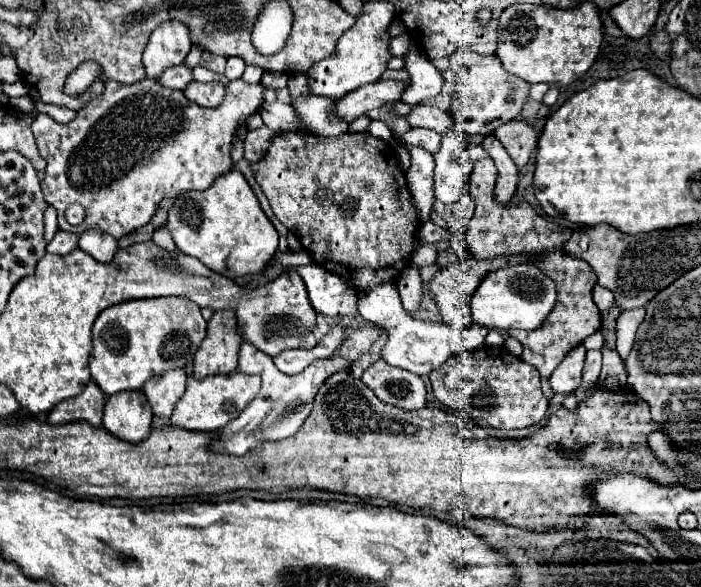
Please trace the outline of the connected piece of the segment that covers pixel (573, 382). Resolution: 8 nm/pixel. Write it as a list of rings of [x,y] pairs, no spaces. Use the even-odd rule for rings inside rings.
[[[585,346],[573,348],[551,376],[551,388],[559,394],[571,394],[581,386],[581,368],[585,362]]]

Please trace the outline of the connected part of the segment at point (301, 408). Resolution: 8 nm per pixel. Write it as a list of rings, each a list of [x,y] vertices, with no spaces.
[[[237,326],[239,336],[241,336],[241,348],[239,348],[239,370],[245,370],[247,374],[257,374],[261,376],[261,390],[257,394],[257,398],[253,398],[253,402],[249,402],[249,406],[227,426],[223,426],[223,430],[215,432],[211,438],[209,448],[213,452],[219,454],[233,454],[233,456],[243,456],[249,450],[265,444],[265,442],[275,442],[275,440],[283,440],[291,434],[295,434],[301,424],[305,422],[305,418],[309,416],[311,408],[313,408],[313,400],[317,390],[323,386],[323,382],[341,370],[349,370],[353,366],[353,362],[347,362],[345,358],[327,358],[327,360],[315,360],[311,366],[307,366],[301,374],[295,376],[287,376],[283,372],[279,372],[271,360],[271,356],[267,356],[265,352],[257,350],[253,344],[249,344],[243,338],[243,330]]]

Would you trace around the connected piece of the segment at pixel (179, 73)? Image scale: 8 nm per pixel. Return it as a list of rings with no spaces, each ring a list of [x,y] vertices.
[[[181,64],[181,66],[171,66],[163,72],[163,76],[159,78],[159,84],[165,88],[173,88],[173,90],[185,90],[185,86],[193,82],[193,74],[191,70]]]

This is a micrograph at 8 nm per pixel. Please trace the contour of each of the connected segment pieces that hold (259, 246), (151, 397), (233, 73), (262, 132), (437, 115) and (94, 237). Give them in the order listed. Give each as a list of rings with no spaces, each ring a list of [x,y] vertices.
[[[237,170],[219,176],[205,192],[187,192],[175,198],[167,230],[183,254],[201,260],[213,272],[227,278],[261,272],[273,260],[279,244],[277,230],[261,210],[245,176]]]
[[[173,370],[169,374],[161,374],[161,378],[151,378],[143,386],[143,394],[153,410],[153,416],[169,418],[177,400],[185,392],[185,370]]]
[[[233,56],[233,58],[227,58],[225,76],[227,76],[229,80],[237,80],[237,78],[241,78],[243,70],[245,70],[245,62],[243,62],[241,58],[237,58],[237,56]]]
[[[261,126],[257,130],[247,130],[247,136],[245,136],[245,142],[243,142],[243,148],[245,148],[245,158],[249,162],[257,162],[265,156],[271,140],[273,140],[275,132],[267,126]]]
[[[415,104],[415,110],[407,116],[407,120],[413,128],[429,128],[437,134],[445,134],[445,130],[451,130],[455,126],[453,118],[447,112],[423,104]]]
[[[85,230],[79,236],[79,248],[91,254],[101,264],[109,264],[115,258],[115,252],[119,250],[119,244],[113,236],[103,234],[99,230]]]

